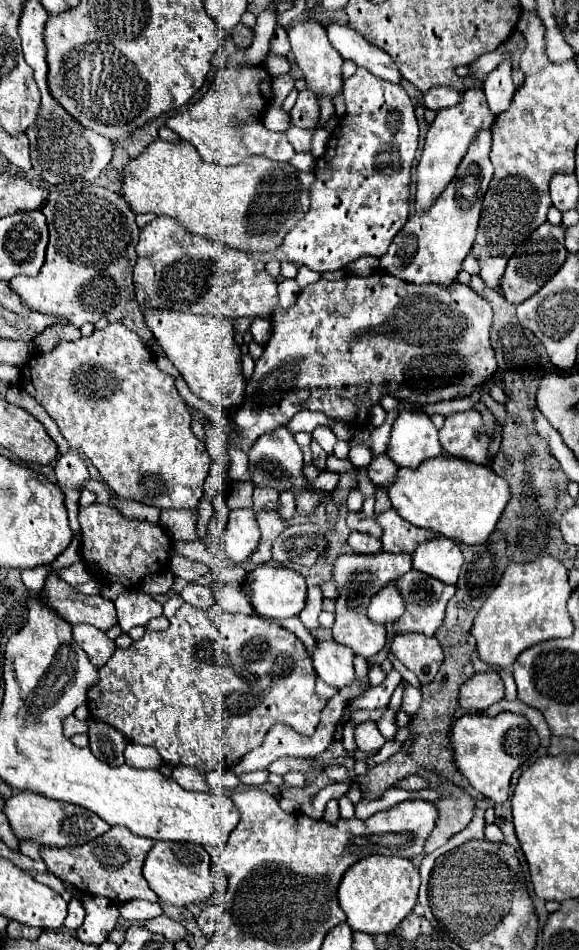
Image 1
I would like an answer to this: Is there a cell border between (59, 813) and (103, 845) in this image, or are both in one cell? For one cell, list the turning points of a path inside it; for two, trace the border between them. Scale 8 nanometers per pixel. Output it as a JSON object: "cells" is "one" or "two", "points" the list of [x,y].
{"cells":"two","points":[[41,847],[69,848],[82,846],[82,844],[91,842],[104,834],[104,832],[107,832],[109,827]]}

